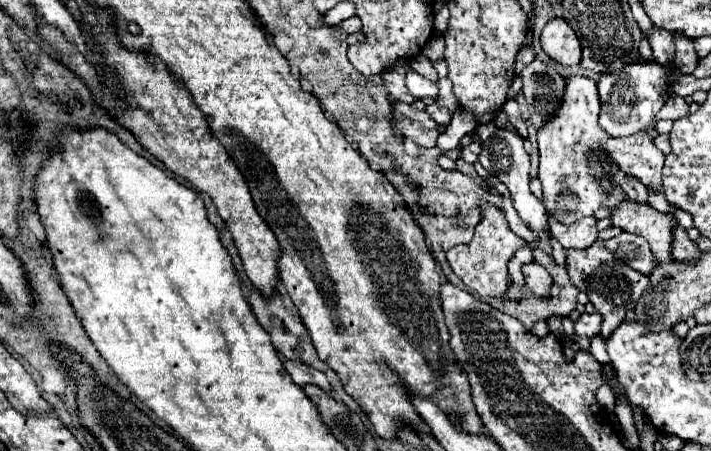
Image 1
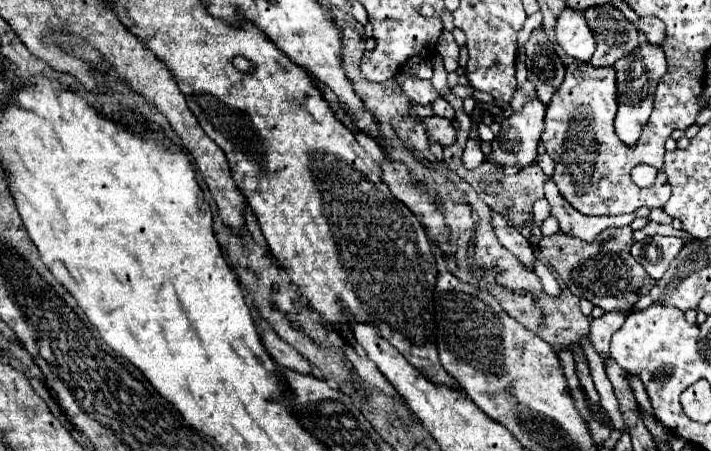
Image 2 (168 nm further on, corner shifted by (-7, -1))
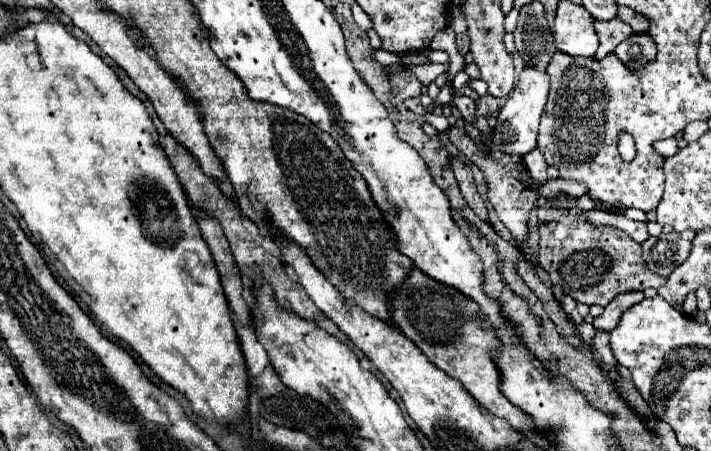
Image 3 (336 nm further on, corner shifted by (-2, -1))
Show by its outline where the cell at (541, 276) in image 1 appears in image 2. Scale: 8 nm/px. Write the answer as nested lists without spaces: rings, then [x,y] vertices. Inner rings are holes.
[[[492,212],[492,224],[494,224],[494,232],[496,232],[496,238],[500,240],[502,246],[506,246],[528,270],[534,270],[534,262],[536,262],[536,256],[534,256],[534,250],[530,246],[530,242],[512,226],[506,224],[504,216],[498,214],[498,212]]]

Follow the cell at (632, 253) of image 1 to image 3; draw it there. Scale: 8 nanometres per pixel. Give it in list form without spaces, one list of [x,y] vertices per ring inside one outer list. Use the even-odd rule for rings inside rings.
[[[685,230],[645,240],[643,258],[647,266],[661,276],[669,276],[681,262],[687,260],[695,234],[695,230]]]

